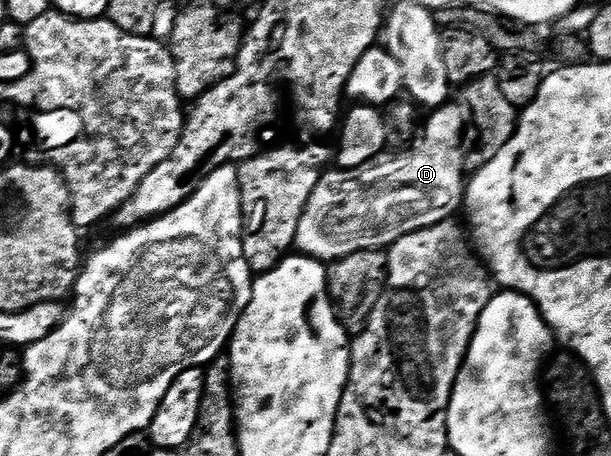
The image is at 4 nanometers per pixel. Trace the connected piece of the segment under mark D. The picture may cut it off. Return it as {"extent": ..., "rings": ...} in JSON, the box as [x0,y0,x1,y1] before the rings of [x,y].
{"extent":[295,102,470,262],"rings":[[[449,102],[435,109],[428,121],[423,121],[422,131],[412,141],[411,145],[400,150],[397,156],[392,156],[389,160],[381,159],[379,162],[373,162],[363,168],[349,168],[347,170],[328,170],[323,173],[314,186],[314,194],[310,194],[310,202],[306,202],[306,210],[302,214],[302,222],[298,222],[298,234],[296,235],[295,251],[301,256],[309,256],[321,262],[331,262],[341,260],[350,254],[358,254],[362,250],[387,250],[392,247],[398,238],[406,234],[414,234],[423,228],[429,228],[435,224],[441,224],[443,220],[455,217],[455,212],[461,211],[464,202],[464,189],[466,187],[466,175],[464,176],[464,127],[467,129],[470,124],[470,117],[460,102]]]}

